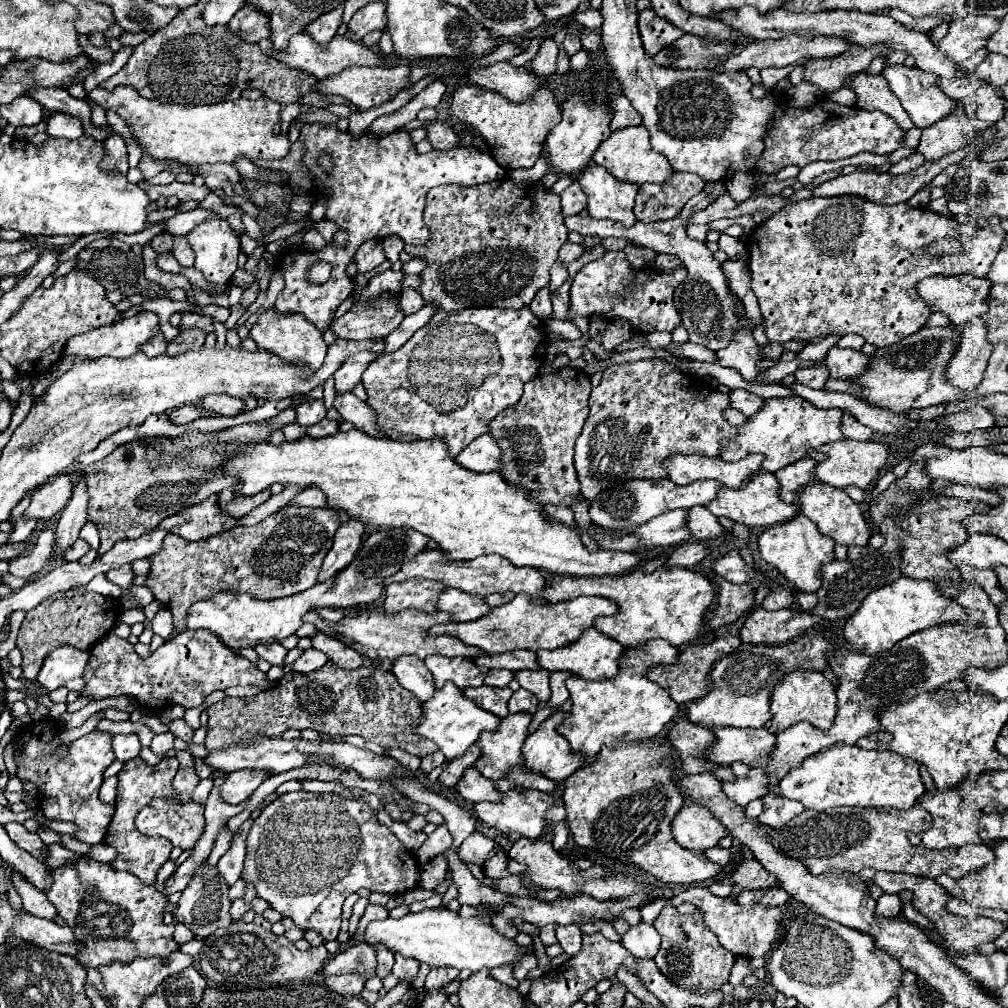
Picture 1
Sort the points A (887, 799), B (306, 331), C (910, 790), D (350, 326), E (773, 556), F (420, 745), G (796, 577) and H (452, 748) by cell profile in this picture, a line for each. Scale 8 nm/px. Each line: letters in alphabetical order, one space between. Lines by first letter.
A C
B
D
E G
F
H

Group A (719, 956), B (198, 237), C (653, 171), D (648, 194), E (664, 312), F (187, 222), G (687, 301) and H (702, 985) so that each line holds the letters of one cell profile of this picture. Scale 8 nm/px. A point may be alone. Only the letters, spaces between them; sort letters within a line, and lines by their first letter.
A H
B
C
D
E
F
G

